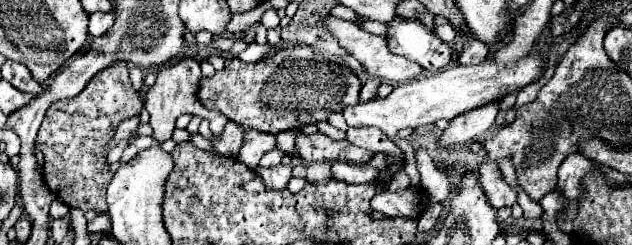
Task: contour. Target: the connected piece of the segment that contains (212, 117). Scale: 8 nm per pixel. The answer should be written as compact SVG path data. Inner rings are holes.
M192 57L176 59L172 63L168 63L168 67L160 67L158 69L156 83L152 87L148 87L146 93L144 93L144 109L150 113L150 125L154 129L152 137L156 141L170 139L170 135L174 131L174 123L176 123L176 119L182 113L192 113L192 115L198 115L202 119L208 119L212 133L216 137L222 135L224 125L228 123L228 119L224 119L224 115L220 115L218 111L210 111L210 109L202 107L200 101L196 99L196 91L198 91L198 85L200 85L200 77L202 77L200 63L196 59L192 59Z

